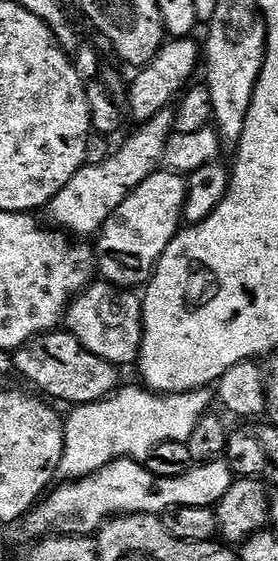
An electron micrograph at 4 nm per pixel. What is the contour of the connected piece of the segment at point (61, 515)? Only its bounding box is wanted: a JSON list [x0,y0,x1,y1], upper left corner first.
[28,459,235,535]

